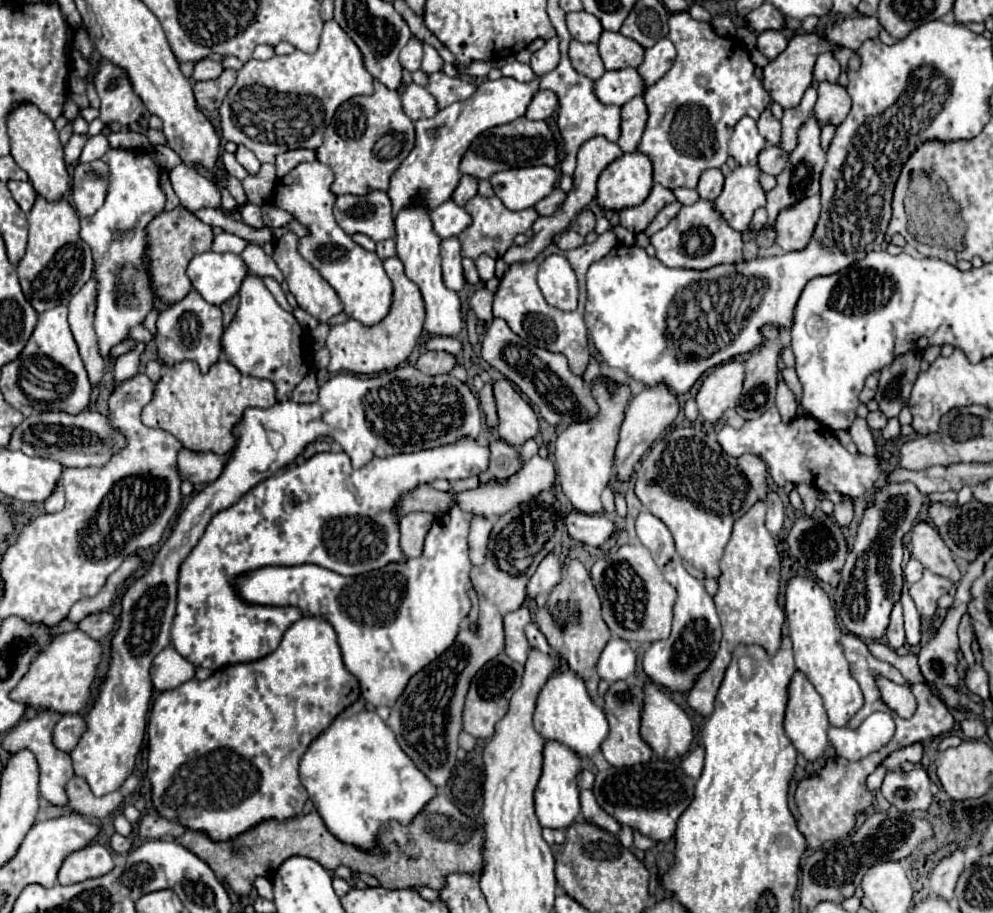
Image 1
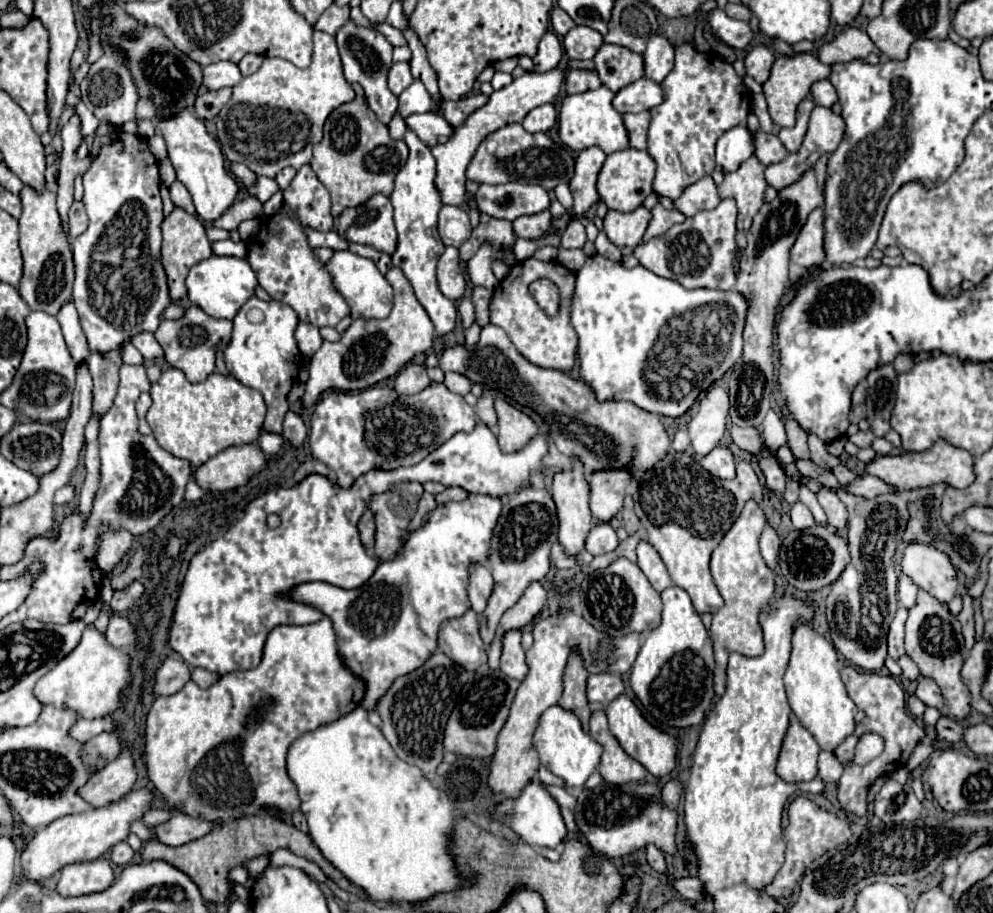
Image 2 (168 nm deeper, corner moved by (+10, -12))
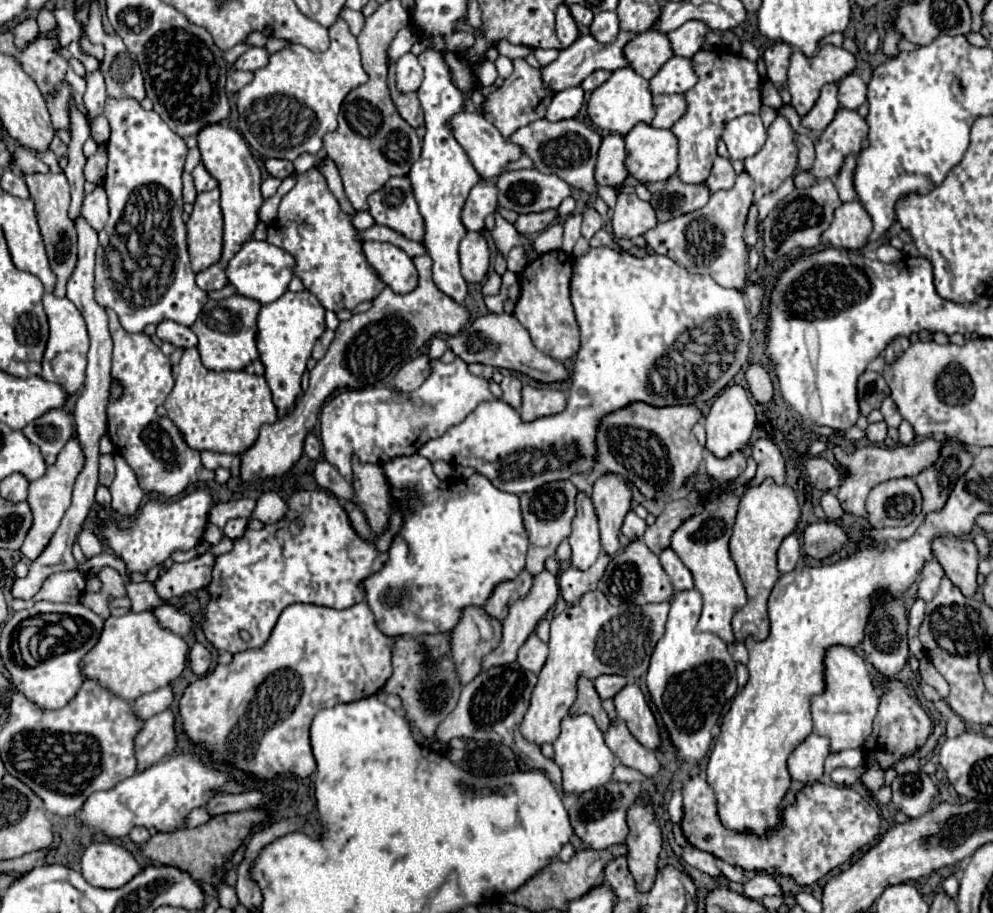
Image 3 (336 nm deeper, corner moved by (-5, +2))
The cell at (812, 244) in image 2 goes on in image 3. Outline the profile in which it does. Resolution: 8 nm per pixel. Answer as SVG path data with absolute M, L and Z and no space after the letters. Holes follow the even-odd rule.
M857 200L843 202L833 216L831 228L823 232L821 244L833 248L849 248L857 250L867 244L867 236L871 232L871 218L863 210Z

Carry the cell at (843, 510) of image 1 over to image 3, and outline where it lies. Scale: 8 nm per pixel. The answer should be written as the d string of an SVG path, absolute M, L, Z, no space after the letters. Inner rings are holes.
M927 438L919 444L907 444L907 446L897 444L895 448L867 446L867 448L853 452L853 454L845 454L841 448L835 448L837 462L853 462L847 466L849 476L845 478L845 482L837 490L837 498L843 506L843 510L853 514L853 516L867 516L865 498L873 486L887 482L891 478L913 478L913 476L917 476L923 468L929 468L931 464L935 464L935 460L939 460L939 448L943 448L943 442L935 440L935 438Z

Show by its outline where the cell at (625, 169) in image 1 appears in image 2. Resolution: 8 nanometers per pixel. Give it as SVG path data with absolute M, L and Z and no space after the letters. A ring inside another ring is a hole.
M626 148L626 150L618 150L612 152L598 176L598 192L600 198L608 204L608 208L612 210L620 210L620 212L632 212L636 210L644 198L654 190L652 188L652 180L656 174L656 162L654 158L648 154L648 150L636 150L636 148Z

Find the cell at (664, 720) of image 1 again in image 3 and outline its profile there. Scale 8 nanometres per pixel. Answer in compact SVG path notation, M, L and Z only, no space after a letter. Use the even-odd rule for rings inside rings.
M627 684L617 696L615 696L615 708L619 718L627 722L627 728L631 734L649 750L657 750L661 746L661 734L659 726L655 722L655 716L637 684Z

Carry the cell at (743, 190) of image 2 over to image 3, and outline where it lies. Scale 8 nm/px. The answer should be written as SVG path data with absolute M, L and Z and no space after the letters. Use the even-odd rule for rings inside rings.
M783 116L767 128L767 142L763 148L745 160L745 172L755 180L755 196L775 192L797 166L797 148L793 142L793 128Z

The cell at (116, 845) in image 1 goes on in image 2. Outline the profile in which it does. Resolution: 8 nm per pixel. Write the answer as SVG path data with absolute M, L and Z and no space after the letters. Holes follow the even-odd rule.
M118 842L114 848L112 848L112 860L116 864L128 864L134 856L134 850L128 846L128 842Z

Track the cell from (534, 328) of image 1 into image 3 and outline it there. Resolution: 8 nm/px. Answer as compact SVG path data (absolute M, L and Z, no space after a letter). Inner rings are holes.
M551 250L529 262L519 274L521 294L515 304L515 318L527 328L533 344L551 358L565 362L579 352L579 324L575 320L569 284L575 258L563 250Z

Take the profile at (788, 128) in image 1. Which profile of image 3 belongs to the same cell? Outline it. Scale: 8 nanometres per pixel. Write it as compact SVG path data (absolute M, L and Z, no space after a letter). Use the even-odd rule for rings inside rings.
M825 84L821 88L819 100L815 102L815 106L811 108L809 114L805 114L801 118L801 124L813 132L823 132L827 128L827 124L833 120L835 110L839 108L839 100L837 100L837 84Z

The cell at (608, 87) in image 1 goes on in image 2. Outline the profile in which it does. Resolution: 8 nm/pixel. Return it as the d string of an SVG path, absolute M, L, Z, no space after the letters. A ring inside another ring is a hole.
M640 78L636 82L632 82L630 86L626 86L624 90L616 92L616 110L620 110L622 114L626 112L642 112L642 110L650 110L656 108L664 102L664 90L658 82L648 80L648 78Z

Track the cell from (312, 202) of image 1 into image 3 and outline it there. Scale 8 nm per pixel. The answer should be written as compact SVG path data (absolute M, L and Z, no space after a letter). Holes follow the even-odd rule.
M363 242L363 256L395 294L407 294L417 286L417 270L401 248L383 242Z

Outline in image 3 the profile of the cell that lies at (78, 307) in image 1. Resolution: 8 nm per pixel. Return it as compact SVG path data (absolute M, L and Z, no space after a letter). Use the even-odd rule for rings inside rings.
M73 436L65 448L59 452L57 460L53 466L49 466L47 474L39 480L33 480L29 484L29 496L27 496L27 502L31 506L31 512L33 512L33 524L31 524L31 532L27 532L25 540L23 540L23 546L21 546L21 552L23 556L27 556L29 560L35 560L43 548L47 546L49 538L53 536L53 532L57 530L65 510L69 508L71 504L71 492L73 492L73 486L75 486L75 476L79 476L79 472L83 470L83 448L79 444L79 438Z

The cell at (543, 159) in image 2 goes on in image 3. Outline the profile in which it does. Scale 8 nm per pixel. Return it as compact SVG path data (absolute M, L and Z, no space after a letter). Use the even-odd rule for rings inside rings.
M541 118L541 120L535 120L535 122L519 128L515 134L509 136L509 140L523 148L523 154L533 160L533 164L539 172L557 174L569 186L579 188L591 196L597 196L597 182L593 178L593 170L595 170L601 136L595 130L587 128L585 124L581 124L575 118L559 120L559 122L549 122L549 120Z

